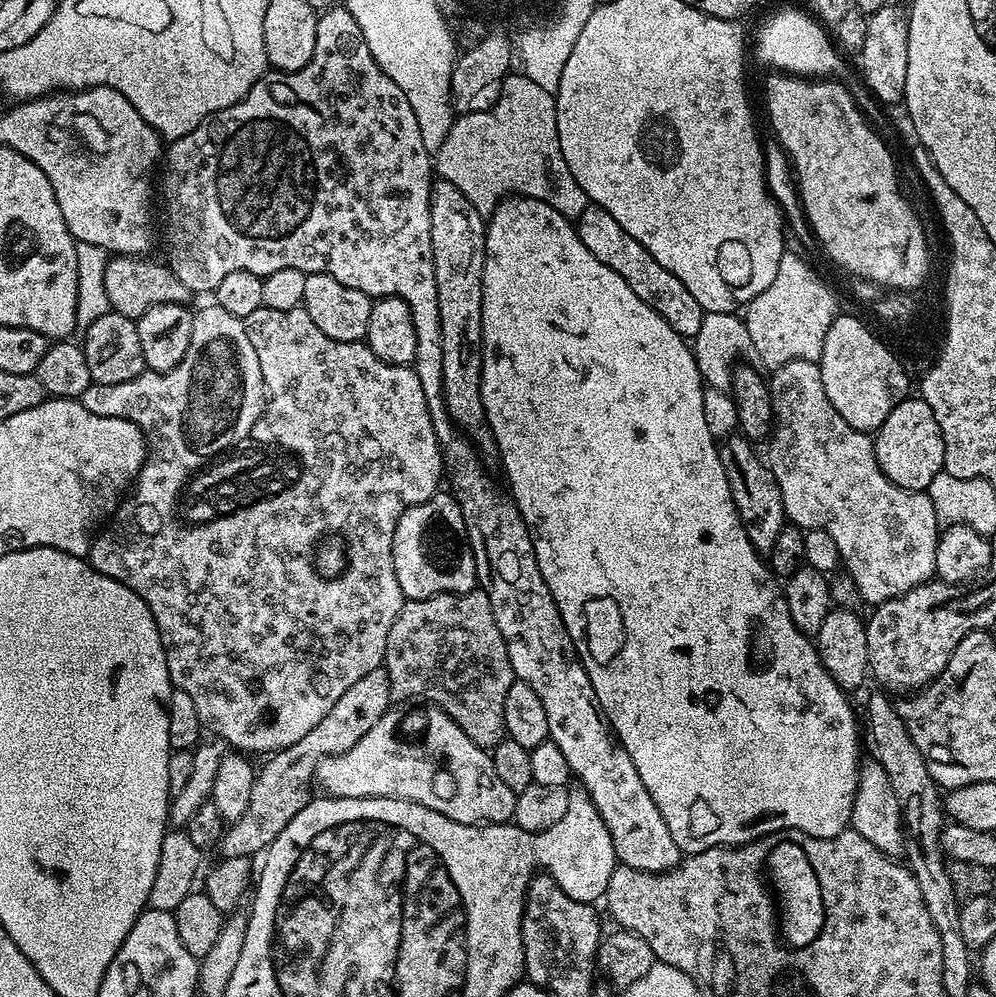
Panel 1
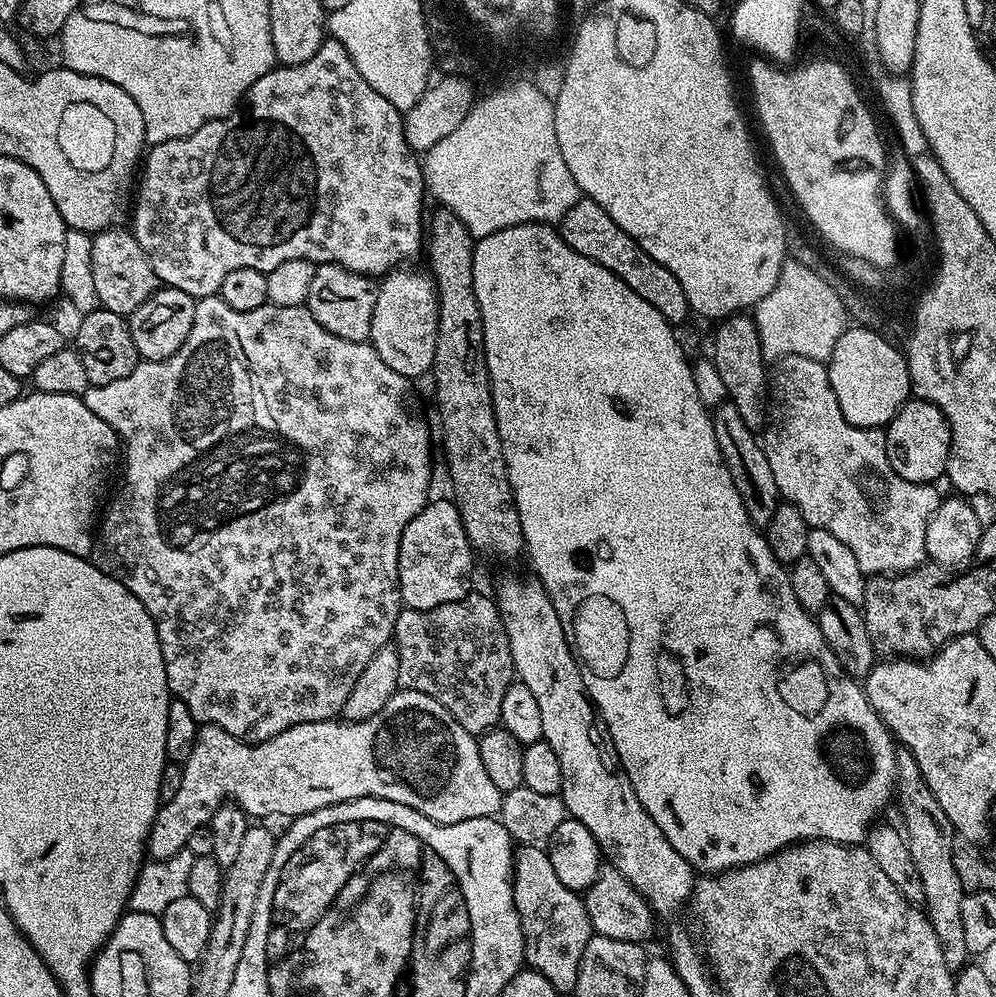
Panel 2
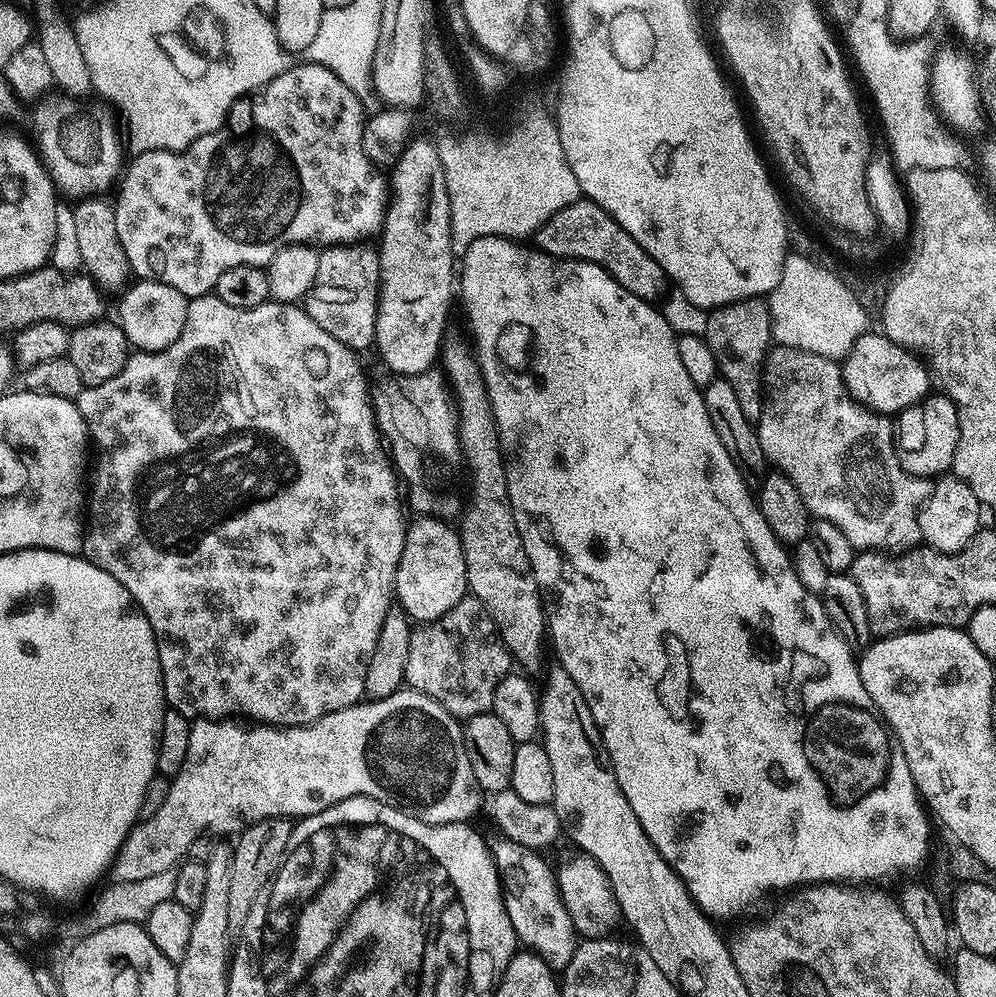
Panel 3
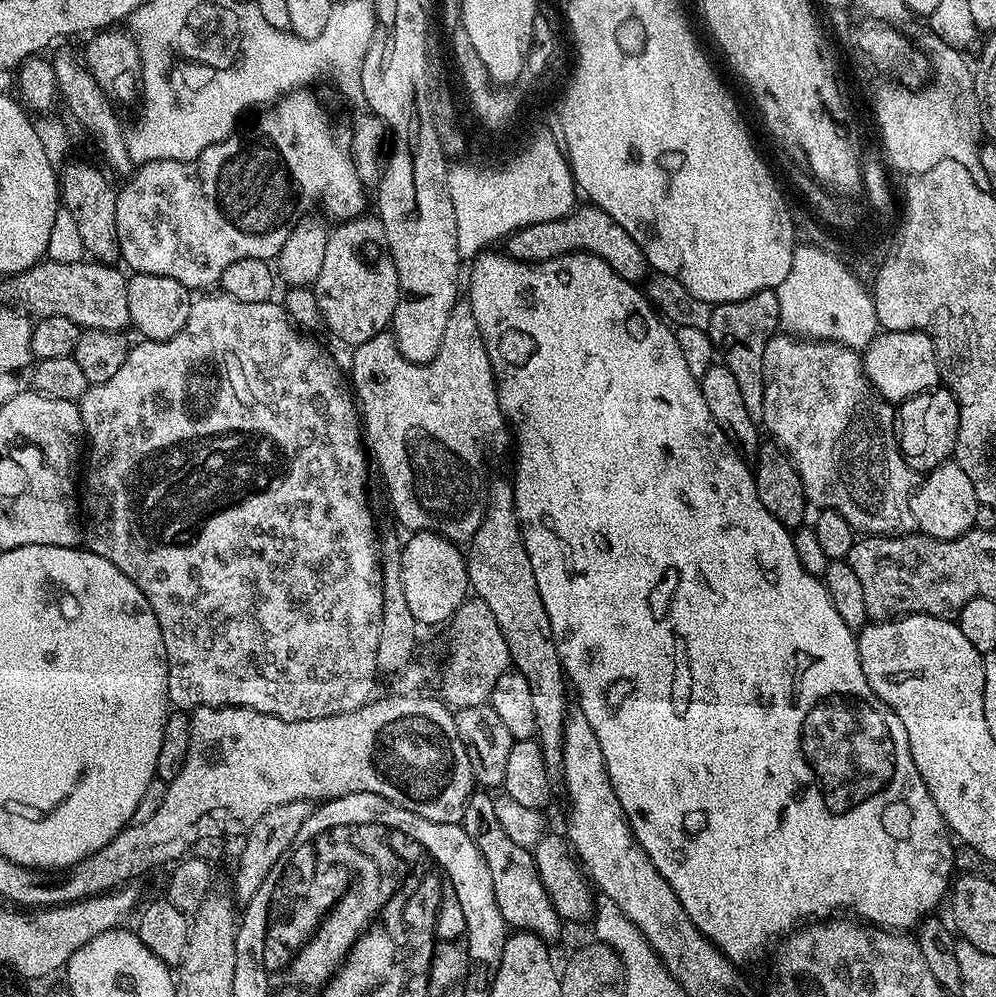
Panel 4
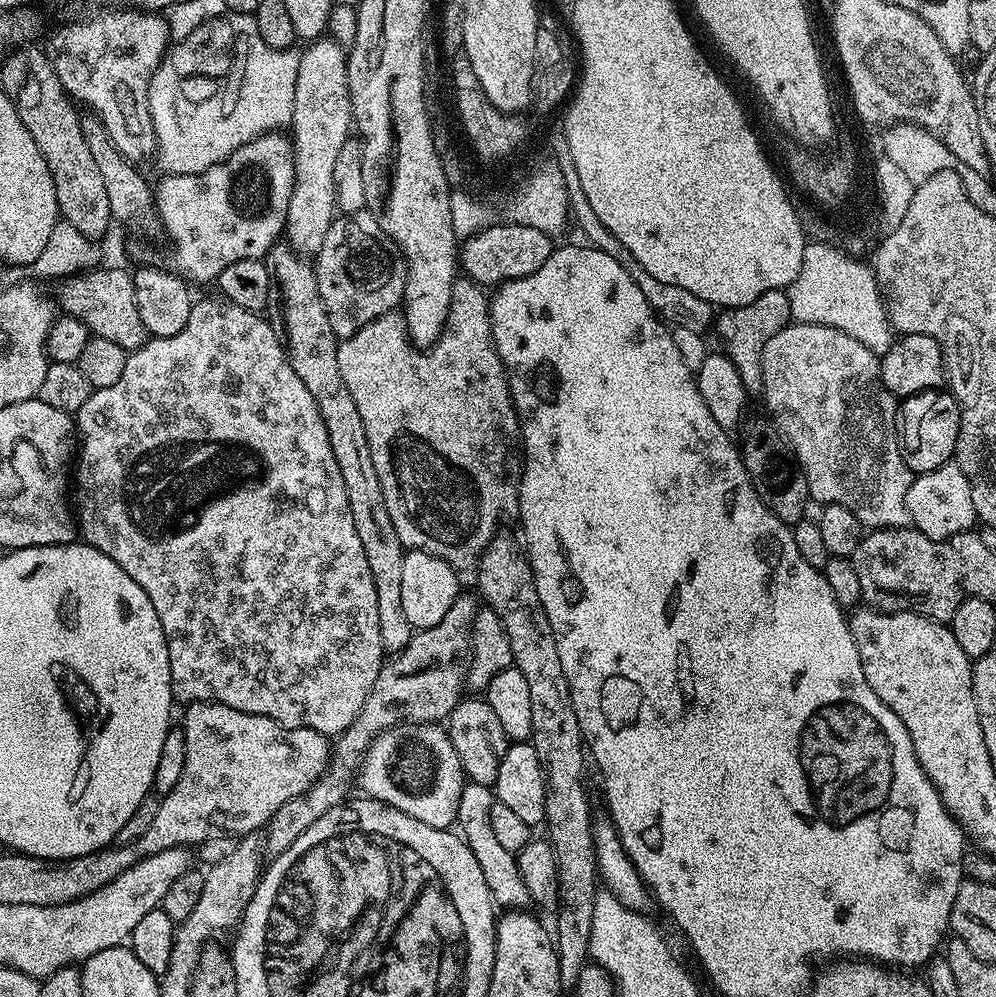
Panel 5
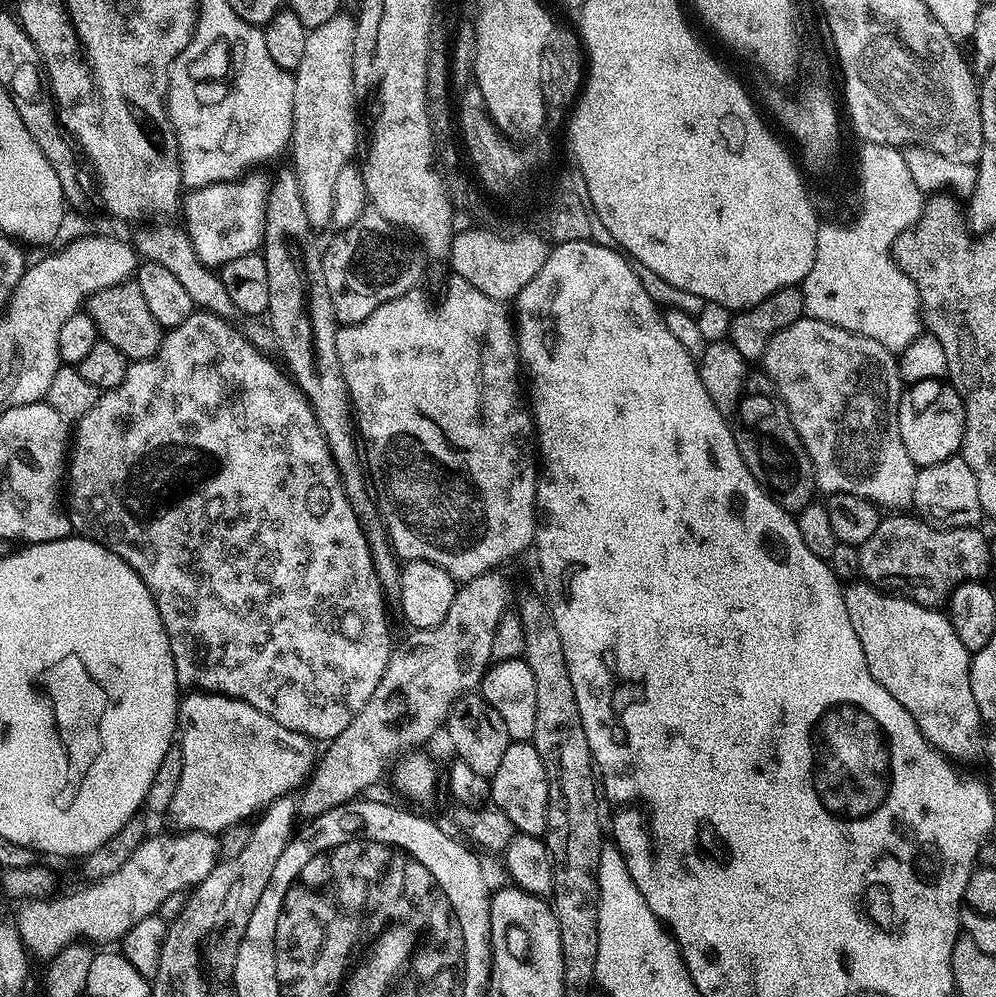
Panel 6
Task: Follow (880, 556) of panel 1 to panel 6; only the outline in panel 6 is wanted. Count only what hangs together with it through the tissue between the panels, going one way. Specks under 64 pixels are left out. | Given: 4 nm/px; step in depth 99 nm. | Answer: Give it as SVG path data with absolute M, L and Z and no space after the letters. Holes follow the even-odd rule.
M802 318L770 338L764 351L762 367L772 379L775 395L784 401L786 410L798 430L798 439L810 454L814 466L816 486L821 493L854 494L873 500L878 506L886 504L890 510L912 508L916 463L902 446L902 434L898 430L900 393L902 381L897 357L882 342L830 326L811 318Z

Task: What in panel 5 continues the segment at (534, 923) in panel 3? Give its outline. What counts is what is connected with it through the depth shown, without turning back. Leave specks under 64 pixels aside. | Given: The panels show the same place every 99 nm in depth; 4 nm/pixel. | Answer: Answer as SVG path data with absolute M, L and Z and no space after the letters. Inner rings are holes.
M465 783L462 798L458 800L458 814L456 815L458 828L462 833L464 843L474 854L474 858L478 858L478 866L482 866L482 874L486 878L486 886L490 890L493 901L501 909L504 907L504 910L524 910L533 903L533 898L526 888L526 882L522 880L519 859L510 850L506 850L506 846L498 842L498 834L494 834L493 803L494 792L489 785Z

